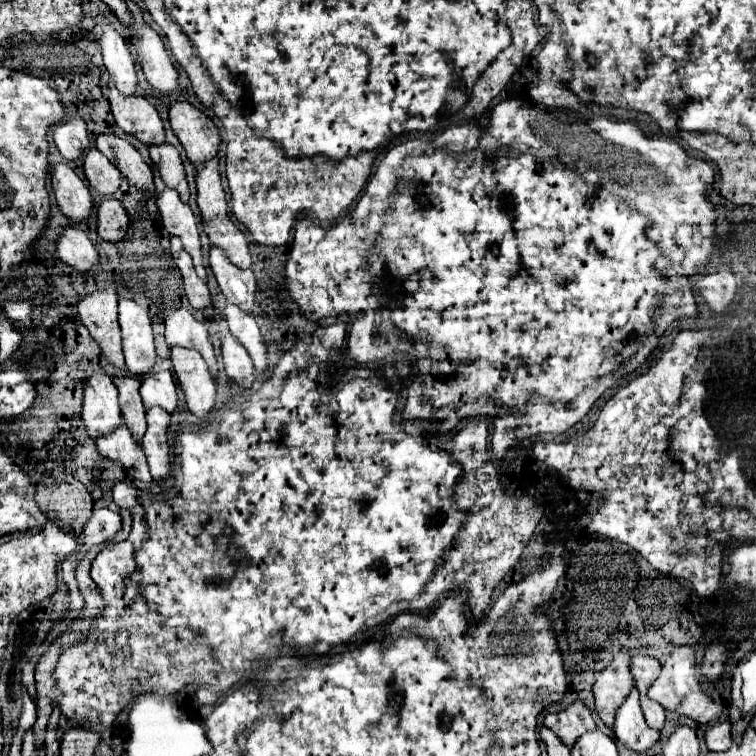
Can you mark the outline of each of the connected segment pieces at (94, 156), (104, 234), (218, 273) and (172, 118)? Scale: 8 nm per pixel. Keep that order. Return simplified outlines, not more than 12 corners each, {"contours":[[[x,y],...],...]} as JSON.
{"contours":[[[97,148],[85,154],[85,176],[99,194],[113,194],[121,172]],[[115,196],[97,208],[97,234],[123,240],[129,216]],[[211,246],[209,266],[223,296],[251,310],[255,276]],[[171,102],[169,122],[187,158],[199,168],[219,148],[207,114]]]}

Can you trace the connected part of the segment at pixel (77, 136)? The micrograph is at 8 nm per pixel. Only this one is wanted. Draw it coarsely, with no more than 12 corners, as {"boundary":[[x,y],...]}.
{"boundary":[[83,118],[53,126],[53,142],[67,160],[89,146]]}

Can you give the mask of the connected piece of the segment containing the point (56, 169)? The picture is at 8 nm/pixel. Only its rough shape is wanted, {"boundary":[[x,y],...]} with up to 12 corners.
{"boundary":[[63,162],[53,164],[51,186],[61,212],[81,222],[93,200],[85,182]]}

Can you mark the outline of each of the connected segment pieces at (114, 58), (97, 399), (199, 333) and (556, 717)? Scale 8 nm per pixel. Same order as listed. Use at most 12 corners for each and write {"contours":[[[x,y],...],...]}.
{"contours":[[[105,16],[97,40],[123,94],[135,94],[135,60]],[[103,368],[85,380],[81,418],[91,438],[123,420]],[[189,308],[165,318],[169,346],[195,348],[217,378],[217,358],[203,320]],[[583,700],[543,720],[567,746],[595,720]]]}

